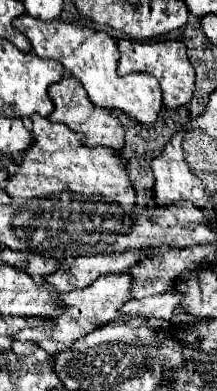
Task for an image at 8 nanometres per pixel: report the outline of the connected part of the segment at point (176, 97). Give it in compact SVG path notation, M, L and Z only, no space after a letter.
M132 39L118 41L120 59L118 59L118 73L128 75L134 71L146 71L154 75L162 87L162 99L166 109L178 109L186 105L194 95L194 67L188 61L186 45L182 41L154 41L154 43L140 43Z

